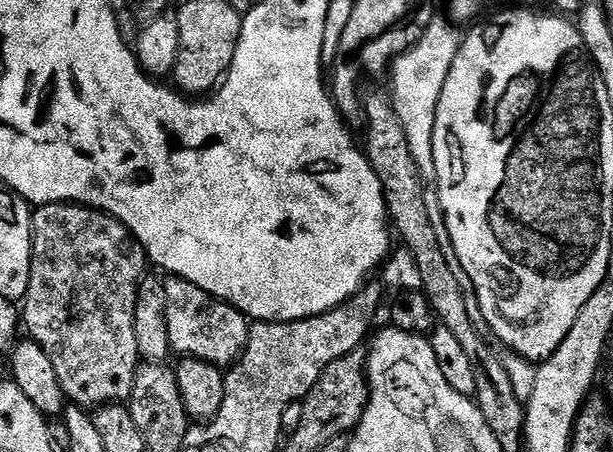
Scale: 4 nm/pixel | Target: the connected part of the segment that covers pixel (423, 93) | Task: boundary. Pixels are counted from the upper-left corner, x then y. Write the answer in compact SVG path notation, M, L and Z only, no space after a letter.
M442 16L435 17L420 41L394 59L392 69L388 74L390 86L394 89L394 94L392 93L394 111L396 116L400 116L400 124L404 124L404 136L408 136L408 148L412 148L412 160L416 160L416 168L420 168L422 183L426 186L424 208L428 208L428 217L432 220L432 228L436 230L436 236L444 248L448 269L452 271L453 278L460 283L460 292L464 292L464 308L468 308L468 317L472 319L472 328L476 328L476 332L480 332L480 340L484 340L484 344L488 344L492 348L492 352L496 354L496 360L500 360L500 365L503 366L508 381L512 384L512 392L516 392L516 396L525 404L528 400L532 400L532 392L536 389L538 366L517 354L516 351L508 349L498 339L496 332L492 332L488 320L484 320L484 312L480 312L478 293L472 280L468 280L468 272L464 272L464 268L460 264L460 256L456 256L456 248L448 236L446 218L440 208L440 192L438 191L432 140L436 128L436 108L440 104L440 92L444 92L444 80L448 80L448 72L456 60L460 45L459 27L453 21L443 18Z

